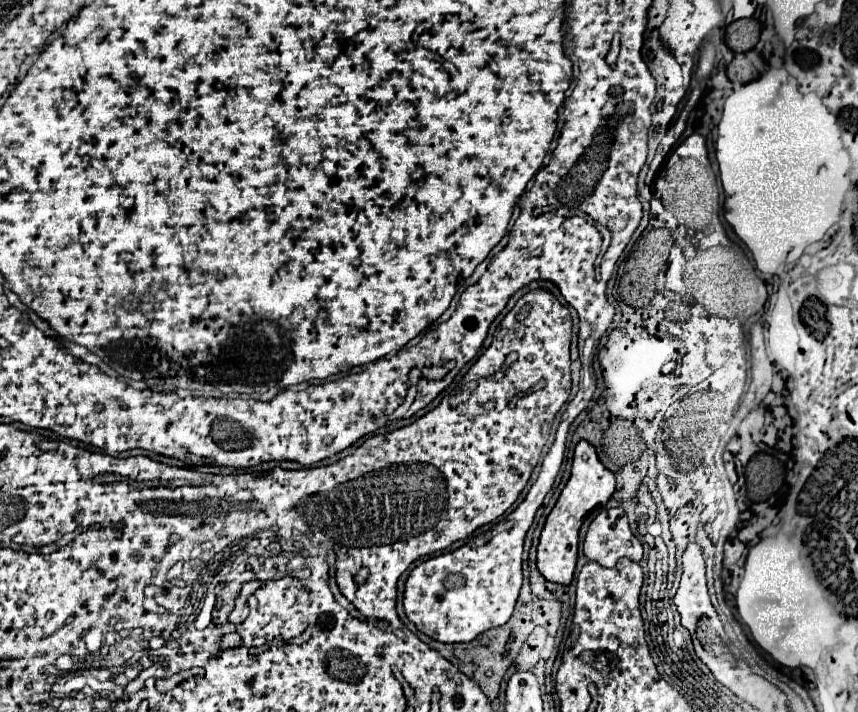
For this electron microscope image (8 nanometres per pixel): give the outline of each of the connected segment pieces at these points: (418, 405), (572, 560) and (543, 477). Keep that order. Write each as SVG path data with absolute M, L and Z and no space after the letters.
M442 379L442 381L420 381L420 383L418 383L418 397L416 397L416 401L414 401L408 409L405 418L410 418L416 411L424 409L432 399L438 397L440 391L444 391L444 389L450 385L450 381L452 381L452 379Z
M580 441L576 445L576 451L574 451L572 475L570 475L566 487L562 489L554 509L546 517L546 523L544 523L544 529L542 529L542 535L540 535L538 571L542 573L544 579L548 579L552 583L560 583L560 585L570 585L570 581L574 577L576 559L578 559L578 531L580 531L582 519L596 505L606 505L608 503L608 499L614 493L614 485L616 485L614 473L608 471L600 463L598 455L596 455L596 449L590 443Z
M580 357L580 359L582 359L582 379L580 379L578 395L572 399L566 413L562 415L562 423L556 431L556 441L552 443L548 455L544 457L540 475L536 483L530 487L526 499L505 520L480 534L480 546L474 547L473 542L469 541L460 549L432 557L410 571L404 587L404 611L406 617L416 625L416 629L428 635L430 639L442 643L468 643L480 633L504 625L512 617L522 587L522 543L526 531L530 529L538 507L542 505L546 493L550 491L560 471L568 429L572 421L586 409L596 387L596 379L592 373L594 357Z

